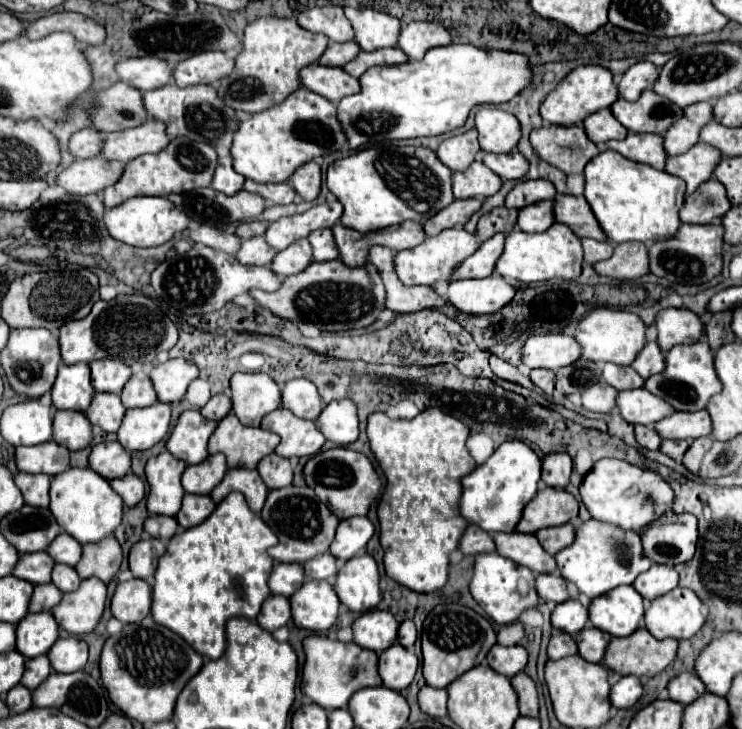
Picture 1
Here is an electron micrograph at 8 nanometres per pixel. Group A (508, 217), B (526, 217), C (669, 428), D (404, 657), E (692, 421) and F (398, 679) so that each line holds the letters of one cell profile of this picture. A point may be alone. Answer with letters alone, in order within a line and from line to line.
A
B
C E
D F

